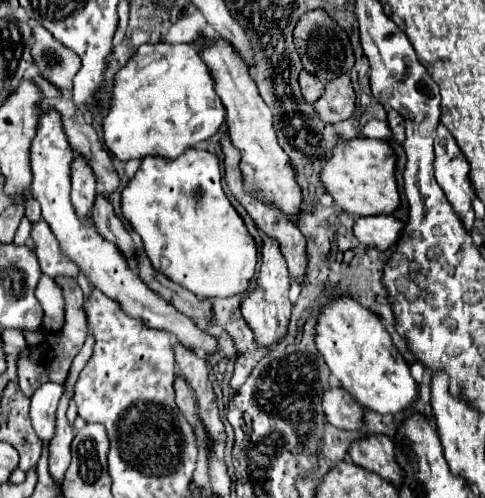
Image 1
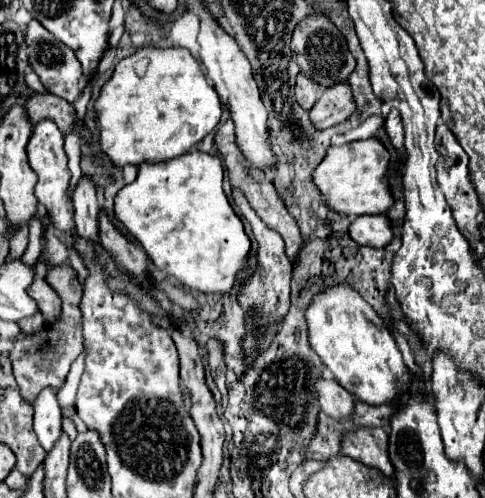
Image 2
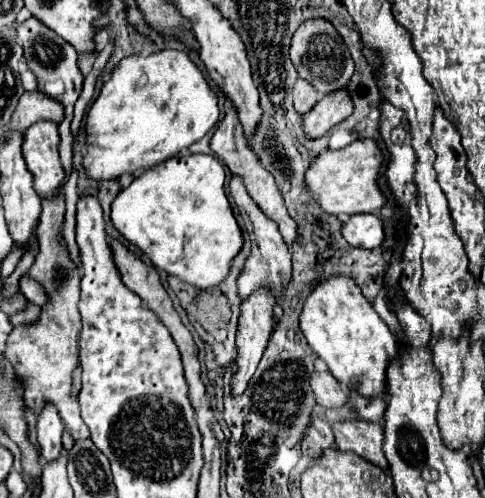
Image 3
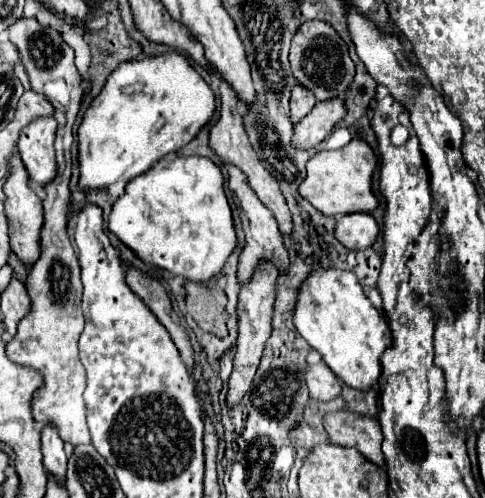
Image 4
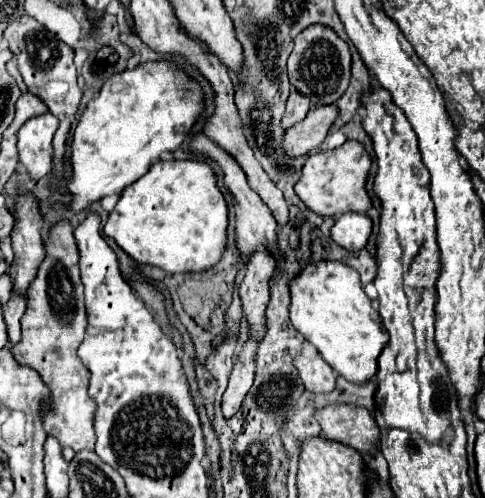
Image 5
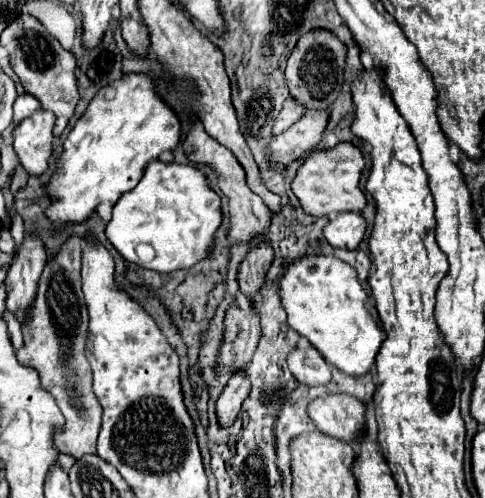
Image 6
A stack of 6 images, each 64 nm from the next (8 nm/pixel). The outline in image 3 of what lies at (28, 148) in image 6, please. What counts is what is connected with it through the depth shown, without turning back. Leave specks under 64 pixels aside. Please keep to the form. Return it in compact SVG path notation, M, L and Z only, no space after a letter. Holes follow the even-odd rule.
M40 120L24 132L24 160L34 174L34 190L40 198L58 196L66 180L66 170L60 162L60 134L58 124L50 120Z

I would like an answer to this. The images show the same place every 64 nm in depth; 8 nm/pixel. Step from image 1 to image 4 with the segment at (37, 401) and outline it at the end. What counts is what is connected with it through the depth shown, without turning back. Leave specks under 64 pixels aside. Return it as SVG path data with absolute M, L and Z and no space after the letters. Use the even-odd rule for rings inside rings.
M46 424L40 428L40 442L42 442L42 454L44 454L44 468L58 478L64 478L66 474L66 454L62 438L58 436L56 426Z

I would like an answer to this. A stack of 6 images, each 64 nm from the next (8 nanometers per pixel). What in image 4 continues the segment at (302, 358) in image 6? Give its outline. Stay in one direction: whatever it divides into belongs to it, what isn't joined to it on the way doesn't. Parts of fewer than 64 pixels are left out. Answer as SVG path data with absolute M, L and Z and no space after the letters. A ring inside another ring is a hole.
M326 364L308 366L306 384L310 388L310 398L314 398L314 400L330 402L332 398L336 398L342 392L342 384L338 382L334 372Z

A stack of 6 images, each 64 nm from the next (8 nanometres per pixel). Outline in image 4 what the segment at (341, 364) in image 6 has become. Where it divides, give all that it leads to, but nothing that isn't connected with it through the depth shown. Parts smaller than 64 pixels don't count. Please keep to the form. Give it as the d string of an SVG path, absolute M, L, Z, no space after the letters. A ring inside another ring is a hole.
M316 270L300 288L294 326L346 386L356 390L378 386L382 374L380 360L392 344L392 332L384 316L364 296L356 274L346 270Z

